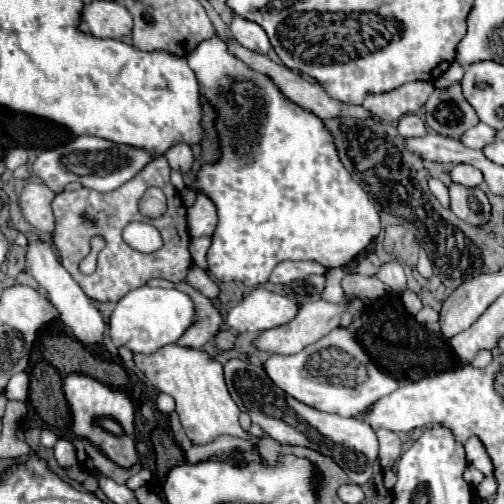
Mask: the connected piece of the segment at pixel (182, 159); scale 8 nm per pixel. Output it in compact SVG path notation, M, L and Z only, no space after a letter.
M173 144L165 154L163 154L169 162L169 166L181 174L189 172L191 170L191 164L193 164L193 152L191 152L191 146L189 144Z

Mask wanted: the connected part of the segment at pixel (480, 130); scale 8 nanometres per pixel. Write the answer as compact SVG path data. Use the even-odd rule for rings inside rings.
M479 122L477 126L469 128L465 134L461 134L459 142L465 144L467 148L475 148L475 150L481 150L483 144L489 144L491 142L491 136L495 136L495 130L483 122Z

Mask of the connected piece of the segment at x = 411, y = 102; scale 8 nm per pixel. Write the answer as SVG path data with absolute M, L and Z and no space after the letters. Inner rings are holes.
M407 82L383 94L369 94L363 108L367 108L379 120L397 122L407 114L417 114L433 90L433 82Z

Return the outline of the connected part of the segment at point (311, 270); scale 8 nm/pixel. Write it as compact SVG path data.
M285 260L281 262L273 274L271 274L271 280L273 284L289 284L293 280L303 280L303 276L311 276L311 274L325 274L327 268L317 264L317 262L311 262L311 260L305 260L305 262L291 262L291 260Z

